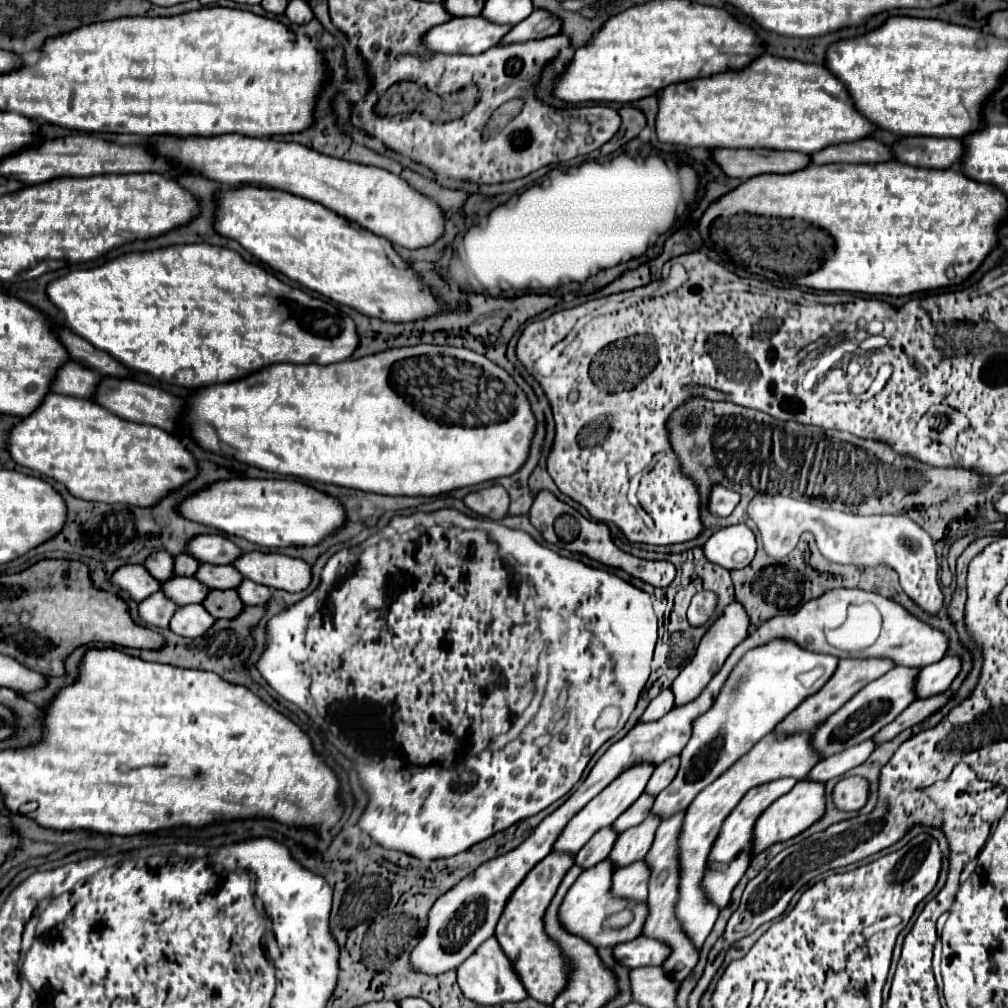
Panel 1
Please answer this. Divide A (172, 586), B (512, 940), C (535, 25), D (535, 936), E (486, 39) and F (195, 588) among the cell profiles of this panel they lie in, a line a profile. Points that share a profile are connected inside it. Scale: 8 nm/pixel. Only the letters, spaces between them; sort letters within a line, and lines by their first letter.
A F
B D
C
E

